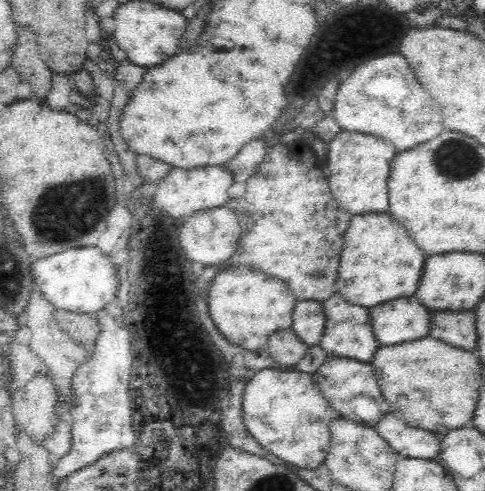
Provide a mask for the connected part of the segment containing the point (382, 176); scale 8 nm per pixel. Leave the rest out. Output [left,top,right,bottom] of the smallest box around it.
[327,132,396,215]

